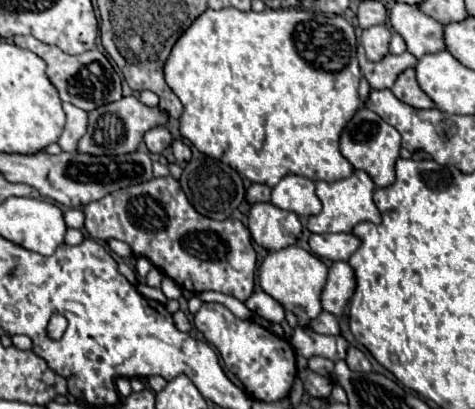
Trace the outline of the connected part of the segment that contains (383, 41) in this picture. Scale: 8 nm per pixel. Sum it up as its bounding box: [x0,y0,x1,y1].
[362,25,390,61]

